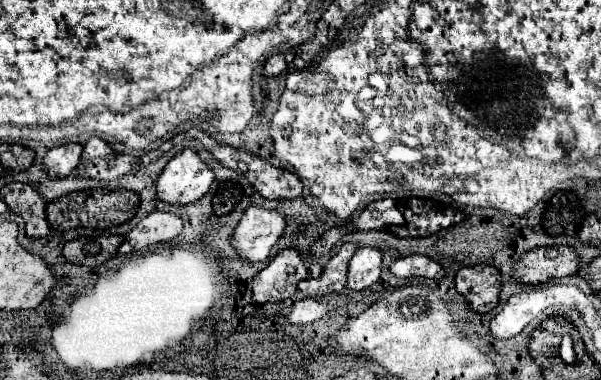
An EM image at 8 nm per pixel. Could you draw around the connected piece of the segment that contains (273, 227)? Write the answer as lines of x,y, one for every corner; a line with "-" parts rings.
251,206
243,212
231,236
231,246
245,262
263,262
285,228
285,216
275,210

